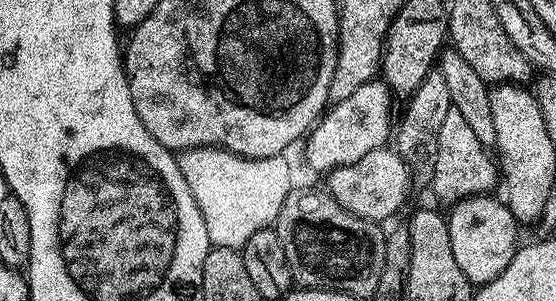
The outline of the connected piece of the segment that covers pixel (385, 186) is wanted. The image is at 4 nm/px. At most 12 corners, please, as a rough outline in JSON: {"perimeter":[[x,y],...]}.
{"perimeter":[[393,146],[329,172],[348,213],[390,219],[412,187]]}

